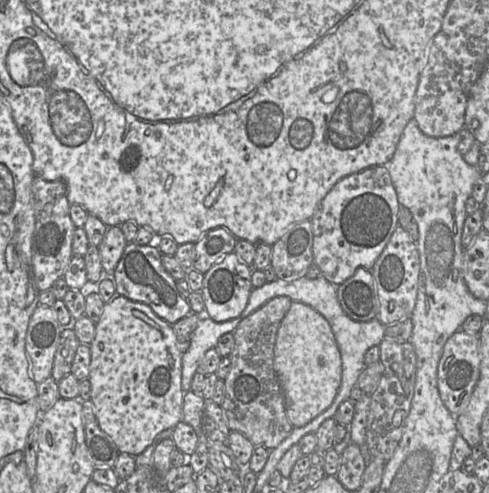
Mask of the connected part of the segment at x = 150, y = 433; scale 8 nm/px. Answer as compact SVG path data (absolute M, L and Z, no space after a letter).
M116 295L105 303L96 323L95 337L90 343L91 401L100 428L114 441L121 454L140 455L155 438L167 429L183 422L182 353L173 324L160 318L145 303Z

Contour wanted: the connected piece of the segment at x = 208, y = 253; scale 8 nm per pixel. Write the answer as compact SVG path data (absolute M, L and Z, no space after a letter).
M225 228L208 230L195 242L193 269L206 273L226 254L234 252L237 238Z

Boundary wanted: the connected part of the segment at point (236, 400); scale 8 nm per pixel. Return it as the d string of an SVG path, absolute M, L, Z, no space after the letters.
M274 297L239 323L233 332L230 371L224 380L225 395L221 407L229 429L242 433L255 447L263 446L269 450L275 449L294 428L286 415L283 391L274 370L278 329L291 304L289 297Z

